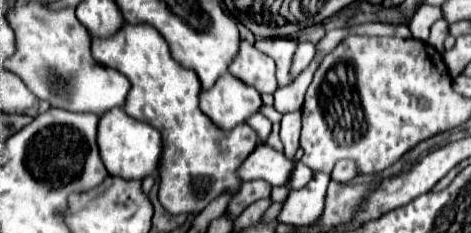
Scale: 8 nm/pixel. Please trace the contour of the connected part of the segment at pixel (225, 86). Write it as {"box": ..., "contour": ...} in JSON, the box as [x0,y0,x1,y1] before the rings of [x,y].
{"box":[199,73,263,131],"contour":[[[223,73],[211,89],[201,91],[199,101],[201,111],[225,131],[237,127],[249,115],[257,113],[263,103],[255,87],[247,87],[231,73]]]}

